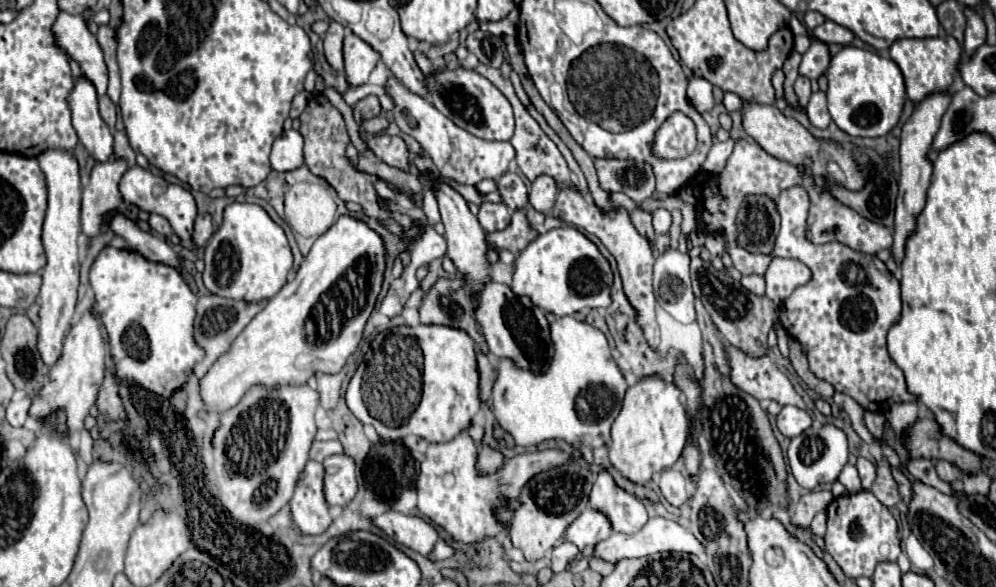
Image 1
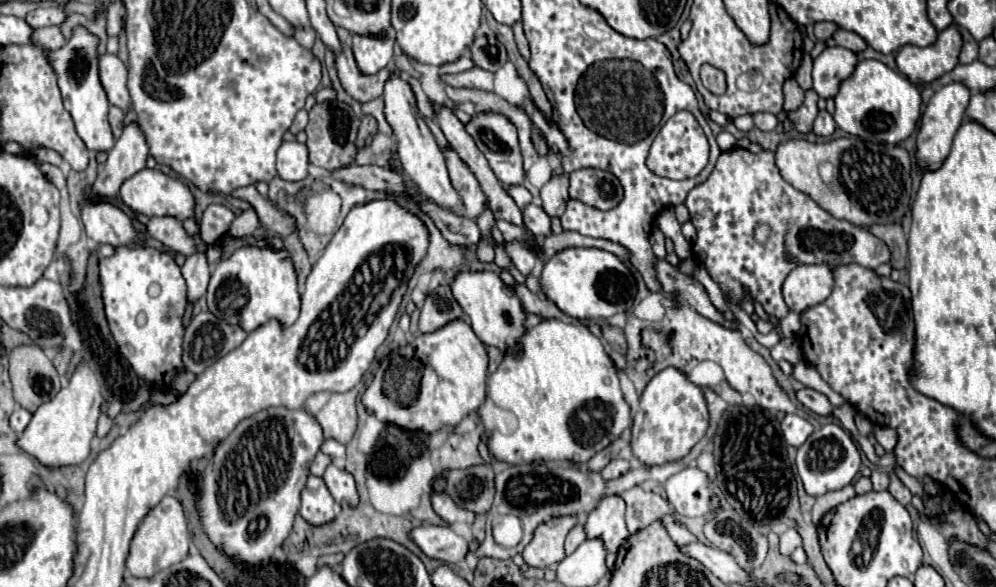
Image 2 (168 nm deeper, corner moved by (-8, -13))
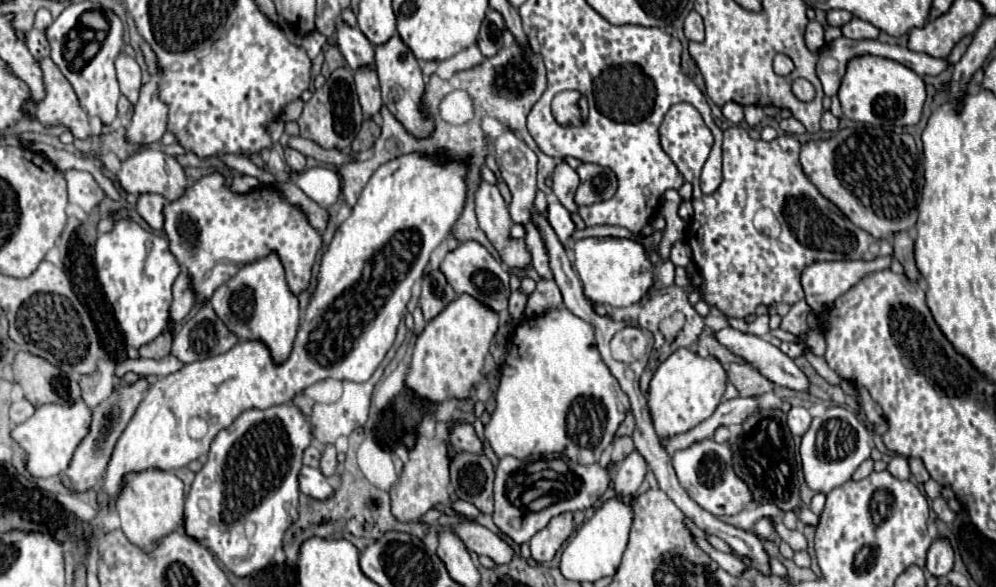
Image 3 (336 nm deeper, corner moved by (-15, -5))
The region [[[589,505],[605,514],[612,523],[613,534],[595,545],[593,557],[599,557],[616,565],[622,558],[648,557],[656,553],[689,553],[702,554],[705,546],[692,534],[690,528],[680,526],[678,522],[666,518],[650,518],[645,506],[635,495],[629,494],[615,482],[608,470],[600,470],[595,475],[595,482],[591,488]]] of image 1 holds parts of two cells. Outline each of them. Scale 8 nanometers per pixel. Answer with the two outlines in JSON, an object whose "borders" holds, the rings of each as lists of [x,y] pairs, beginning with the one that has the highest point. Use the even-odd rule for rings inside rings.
{"borders":[[[[608,470],[595,475],[589,505],[605,514],[613,531],[633,534],[644,527],[648,520],[645,506],[635,495],[629,494],[615,482]]],[[[650,518],[646,525],[633,534],[623,534],[613,531],[608,539],[604,539],[595,545],[593,557],[599,557],[616,565],[616,562],[622,558],[640,558],[648,557],[656,553],[689,553],[702,554],[705,551],[705,546],[692,534],[690,528],[680,526],[678,522],[666,520],[666,518]]]]}

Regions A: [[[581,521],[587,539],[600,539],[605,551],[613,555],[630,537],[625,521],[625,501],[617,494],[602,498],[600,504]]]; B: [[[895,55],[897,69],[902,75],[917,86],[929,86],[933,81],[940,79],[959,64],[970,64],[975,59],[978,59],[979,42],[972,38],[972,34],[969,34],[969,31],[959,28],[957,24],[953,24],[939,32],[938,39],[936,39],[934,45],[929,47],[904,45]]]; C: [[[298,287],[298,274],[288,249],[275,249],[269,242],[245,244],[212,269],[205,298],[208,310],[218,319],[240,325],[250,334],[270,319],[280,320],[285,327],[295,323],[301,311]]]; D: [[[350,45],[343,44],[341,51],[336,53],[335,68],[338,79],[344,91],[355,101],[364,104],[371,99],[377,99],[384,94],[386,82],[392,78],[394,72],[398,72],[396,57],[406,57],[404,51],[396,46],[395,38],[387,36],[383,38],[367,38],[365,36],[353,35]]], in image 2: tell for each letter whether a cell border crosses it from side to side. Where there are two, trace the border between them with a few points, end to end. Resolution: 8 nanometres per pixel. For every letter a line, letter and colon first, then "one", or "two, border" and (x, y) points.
A: one
B: two, border (959, 28), (958, 31), (962, 42), (958, 55), (959, 63)
C: one
D: two, border (350, 45), (356, 66), (364, 75), (378, 73), (392, 58), (392, 52), (396, 46)

